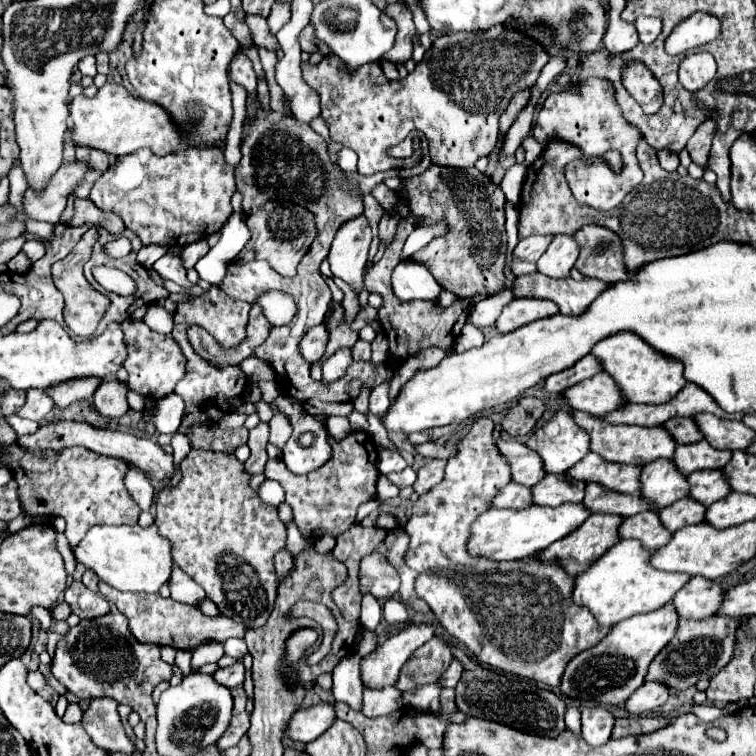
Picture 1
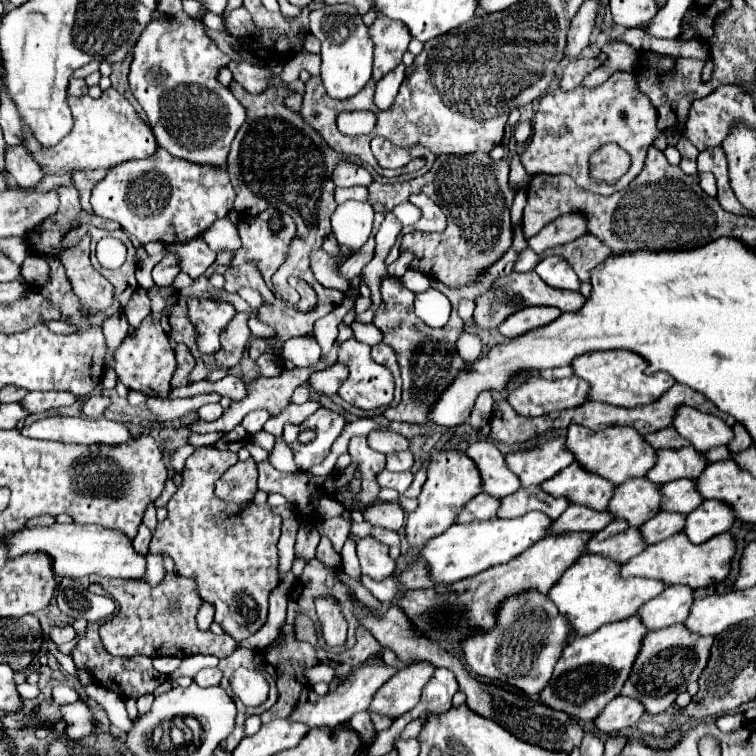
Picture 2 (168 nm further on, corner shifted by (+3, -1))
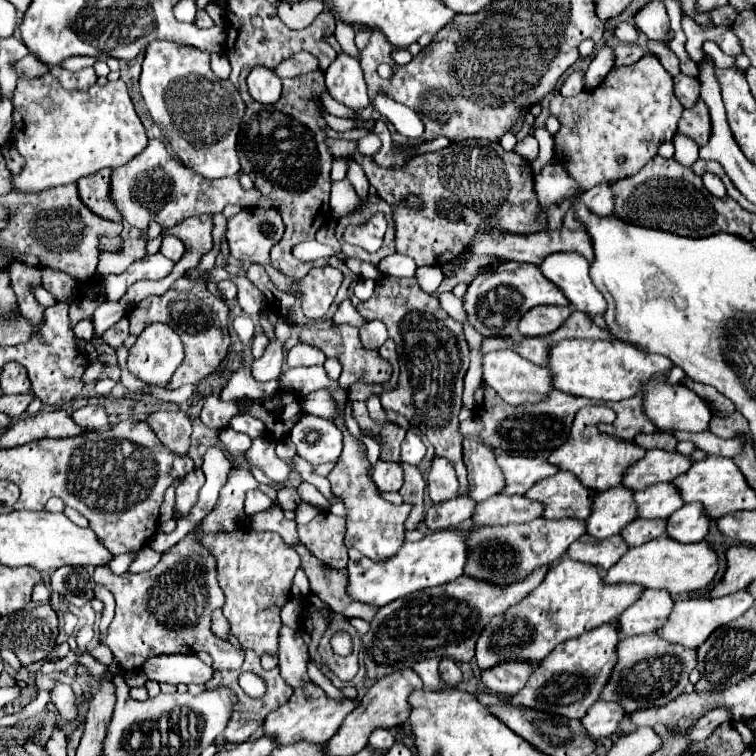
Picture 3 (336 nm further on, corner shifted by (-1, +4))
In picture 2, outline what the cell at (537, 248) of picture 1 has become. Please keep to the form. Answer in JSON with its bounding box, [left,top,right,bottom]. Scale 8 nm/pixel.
[528,213,588,255]

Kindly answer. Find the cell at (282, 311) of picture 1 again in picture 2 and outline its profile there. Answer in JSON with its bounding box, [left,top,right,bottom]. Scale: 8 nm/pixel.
[238,287,264,309]

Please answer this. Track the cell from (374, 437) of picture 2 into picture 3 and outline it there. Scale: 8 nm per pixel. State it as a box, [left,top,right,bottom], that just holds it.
[366,396,388,424]

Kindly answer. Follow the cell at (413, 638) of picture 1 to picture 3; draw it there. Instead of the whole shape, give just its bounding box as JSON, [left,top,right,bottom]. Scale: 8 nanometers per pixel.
[264,682,360,744]

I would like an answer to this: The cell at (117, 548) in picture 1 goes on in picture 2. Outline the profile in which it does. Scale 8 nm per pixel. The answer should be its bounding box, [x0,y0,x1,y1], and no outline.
[2,523,146,579]

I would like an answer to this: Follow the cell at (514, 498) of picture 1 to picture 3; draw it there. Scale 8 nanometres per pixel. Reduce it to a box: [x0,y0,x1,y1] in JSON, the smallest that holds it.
[426,494,476,530]

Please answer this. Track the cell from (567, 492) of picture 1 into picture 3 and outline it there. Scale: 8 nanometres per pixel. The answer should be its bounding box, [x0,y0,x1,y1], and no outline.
[474,494,544,524]

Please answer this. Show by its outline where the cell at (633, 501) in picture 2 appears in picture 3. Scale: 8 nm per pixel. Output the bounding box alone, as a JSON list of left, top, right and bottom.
[586,484,636,540]

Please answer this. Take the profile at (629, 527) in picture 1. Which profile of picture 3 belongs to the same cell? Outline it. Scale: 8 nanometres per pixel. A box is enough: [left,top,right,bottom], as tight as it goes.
[568,536,630,572]

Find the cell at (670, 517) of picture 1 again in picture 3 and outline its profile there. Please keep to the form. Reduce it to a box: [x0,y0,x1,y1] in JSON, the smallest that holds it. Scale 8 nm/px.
[622,518,666,546]

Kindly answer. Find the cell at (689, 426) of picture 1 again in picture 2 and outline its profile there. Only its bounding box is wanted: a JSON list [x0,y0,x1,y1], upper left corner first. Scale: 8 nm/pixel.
[644,427,690,449]

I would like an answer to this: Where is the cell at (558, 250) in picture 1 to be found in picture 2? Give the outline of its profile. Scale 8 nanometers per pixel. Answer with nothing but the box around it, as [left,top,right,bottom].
[536,257,580,291]

